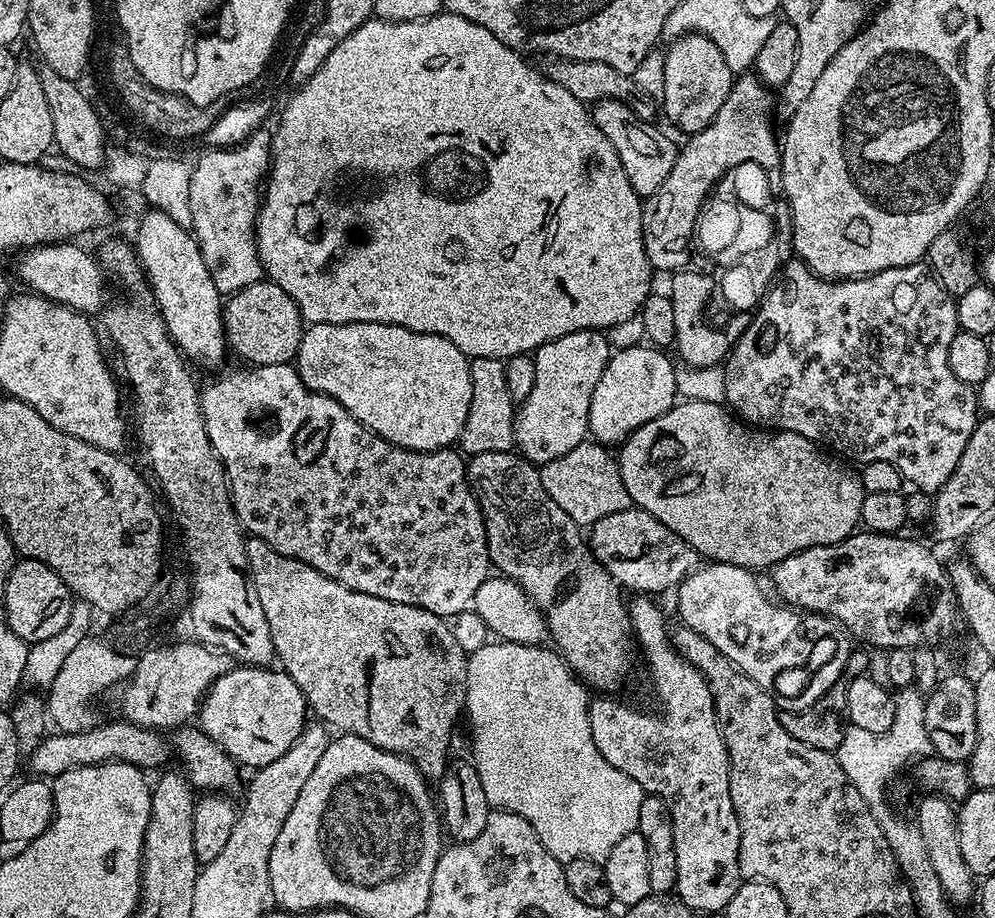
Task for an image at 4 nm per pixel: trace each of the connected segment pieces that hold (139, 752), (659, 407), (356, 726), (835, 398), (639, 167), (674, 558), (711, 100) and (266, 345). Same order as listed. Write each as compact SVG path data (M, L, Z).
M116 718L116 721L113 724L104 724L99 728L99 726L93 726L90 728L85 728L83 732L62 732L57 731L55 733L56 736L52 736L52 734L45 735L44 739L41 740L39 746L34 749L30 757L30 763L32 763L32 768L37 777L40 778L55 778L57 776L62 775L66 770L70 770L71 768L79 768L81 764L111 764L113 762L123 762L125 765L131 766L133 768L138 768L141 770L149 770L148 768L156 768L159 769L161 766L159 764L164 764L168 760L168 744L163 740L161 733L154 728L143 728L142 726L138 726L137 724L129 724L127 720L123 718Z
M637 346L613 351L590 398L588 431L593 441L605 446L619 445L628 439L629 434L646 426L646 422L656 420L672 409L678 400L678 368L676 364L672 365L673 357L668 355L667 351L655 346Z
M255 538L249 539L247 541L248 546L248 575L254 586L254 590L258 594L258 602L262 602L262 611L266 614L266 623L270 626L270 638L274 642L276 647L275 659L280 660L279 667L283 671L287 672L290 678L294 678L294 682L298 686L298 690L302 690L302 694L306 698L309 709L314 713L315 719L317 721L323 722L325 725L331 726L333 729L339 730L341 733L350 736L361 736L370 741L374 746L378 746L382 750L387 752L393 752L399 756L404 756L407 760L412 760L416 763L416 768L424 776L425 780L429 782L439 782L444 778L444 769L448 767L450 763L450 755L448 756L448 747L452 744L452 731L456 728L456 723L459 722L460 716L462 720L462 713L465 711L464 707L464 695L466 694L466 666L468 665L468 652L466 648L460 645L460 640L458 637L452 633L452 628L445 617L439 616L438 614L430 614L430 610L422 610L418 606L406 606L405 604L399 604L398 602L386 602L386 598L374 598L374 594L362 594L358 590L350 590L350 586L342 586L342 582L338 582L334 578L330 578L326 574L322 574L318 570L314 570L314 566L306 566L306 562L302 562L298 558L290 558L286 554L278 554L278 550L274 550L270 545L267 544L265 540L258 540Z
M792 258L788 265L783 265L782 275L769 288L767 296L750 317L752 321L743 325L722 368L725 376L725 401L739 419L765 430L802 434L802 438L815 440L817 445L827 446L833 453L841 452L836 453L841 457L849 456L850 459L857 460L857 465L860 466L870 462L890 462L890 466L898 466L905 481L912 484L913 489L929 494L940 491L950 474L954 474L958 458L962 458L962 450L966 450L966 442L970 442L970 434L974 434L976 429L978 392L973 385L954 378L954 370L950 370L950 342L954 342L958 331L956 300L923 263L887 268L870 276L857 276L851 280L825 280L816 275L803 260Z
M597 100L590 108L592 121L598 126L598 130L610 142L614 154L620 159L620 169L628 184L634 186L634 190L642 198L650 197L658 186L666 180L666 174L674 168L678 144L675 144L666 133L650 120L638 118L634 110L630 110L621 100Z
M635 506L592 523L590 547L596 561L632 594L656 594L652 592L675 589L698 567L698 553L682 537L658 522L645 508Z
M689 32L673 39L668 44L667 50L663 53L664 63L664 97L662 99L662 112L668 115L668 120L676 128L681 128L684 134L700 132L710 124L714 114L722 110L722 102L726 102L726 94L730 94L734 71L723 57L723 52L708 37L698 32Z
M262 278L242 290L227 297L224 309L224 338L229 349L232 348L252 366L265 364L292 364L306 327L298 306L282 286Z

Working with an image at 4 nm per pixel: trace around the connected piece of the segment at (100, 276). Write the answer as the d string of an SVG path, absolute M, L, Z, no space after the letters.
M53 242L29 247L20 256L16 264L16 272L29 284L33 293L54 300L57 304L65 304L75 312L85 314L99 313L105 307L104 280L106 273L97 259L88 252L83 252L76 242Z

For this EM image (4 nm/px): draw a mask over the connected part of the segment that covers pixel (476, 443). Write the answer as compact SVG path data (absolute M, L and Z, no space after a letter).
M471 357L470 360L470 414L466 414L466 426L458 441L461 453L469 457L491 452L511 452L516 448L516 409L506 386L504 361L498 358Z

